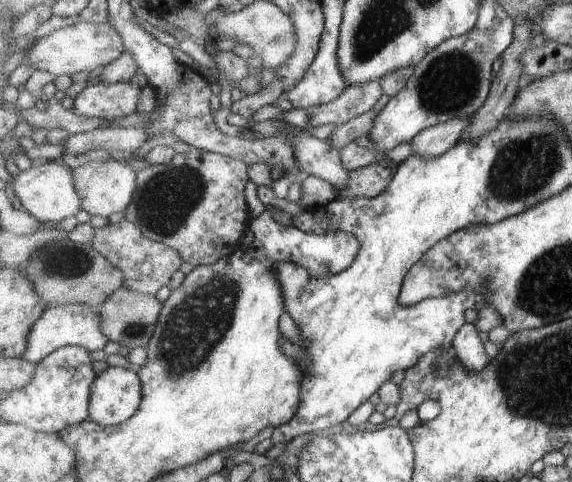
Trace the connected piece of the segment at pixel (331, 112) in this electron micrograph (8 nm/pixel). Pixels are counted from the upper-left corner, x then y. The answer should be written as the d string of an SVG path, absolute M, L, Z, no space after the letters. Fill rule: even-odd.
M368 81L363 85L348 87L338 100L310 107L307 109L291 109L284 114L285 120L295 127L307 128L323 124L341 126L373 109L385 94L379 81Z

